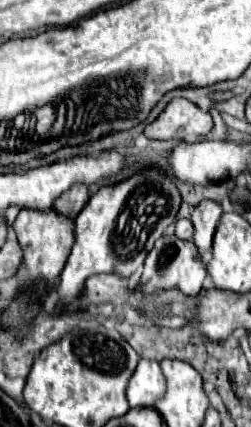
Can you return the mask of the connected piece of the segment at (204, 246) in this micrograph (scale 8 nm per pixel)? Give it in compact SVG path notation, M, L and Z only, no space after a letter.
M210 199L200 201L190 215L190 221L194 223L194 243L200 251L200 255L204 257L204 261L208 261L210 257L210 247L212 247L212 235L216 231L216 225L220 221L222 215L222 205Z

